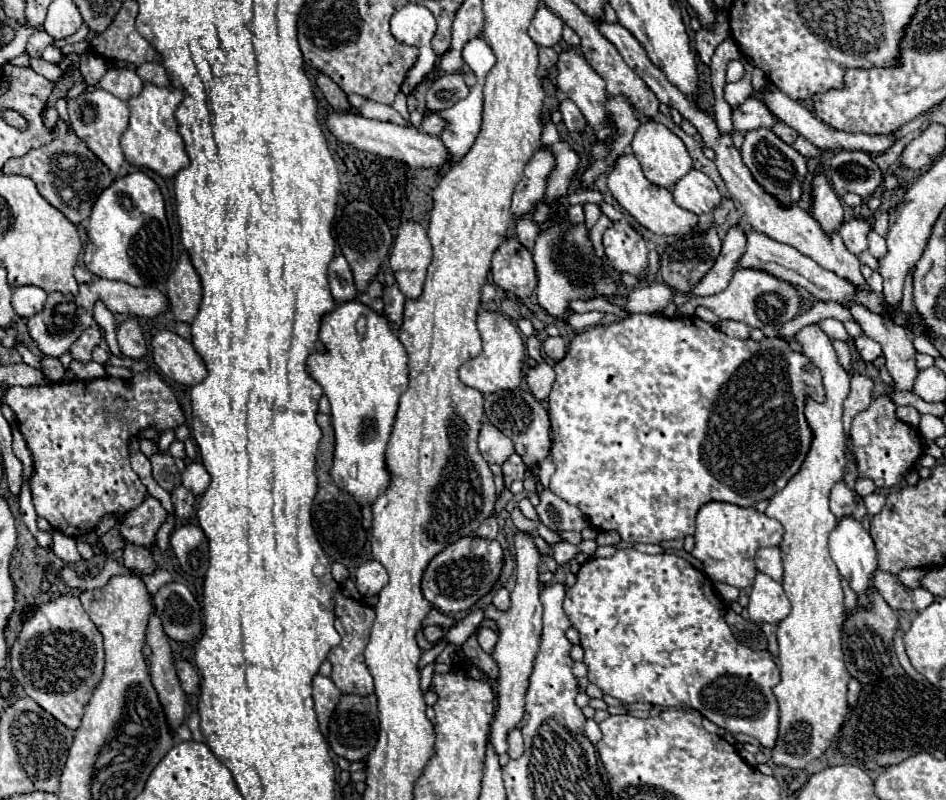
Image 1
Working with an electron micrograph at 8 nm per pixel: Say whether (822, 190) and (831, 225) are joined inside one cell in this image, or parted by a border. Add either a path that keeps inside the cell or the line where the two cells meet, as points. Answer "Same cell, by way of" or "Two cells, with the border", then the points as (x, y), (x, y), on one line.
Same cell, by way of (829, 223)

